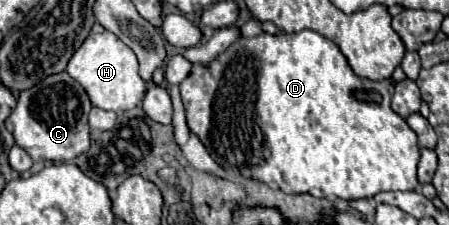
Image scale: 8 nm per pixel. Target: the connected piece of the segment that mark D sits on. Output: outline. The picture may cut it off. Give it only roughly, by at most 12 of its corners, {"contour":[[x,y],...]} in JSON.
{"contour":[[313,30],[179,84],[229,174],[359,200],[417,186],[395,82]]}

